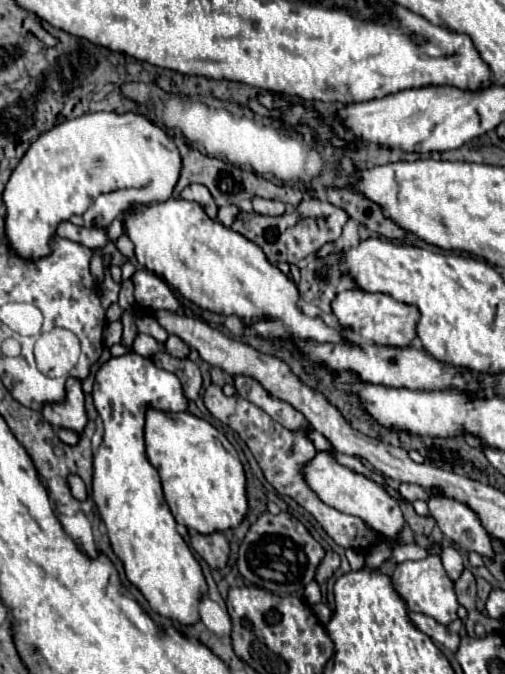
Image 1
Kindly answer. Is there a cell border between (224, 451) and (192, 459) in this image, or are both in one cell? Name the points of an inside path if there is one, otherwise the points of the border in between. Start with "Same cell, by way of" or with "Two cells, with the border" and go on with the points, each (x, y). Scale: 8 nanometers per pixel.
Same cell, by way of (209, 462)

